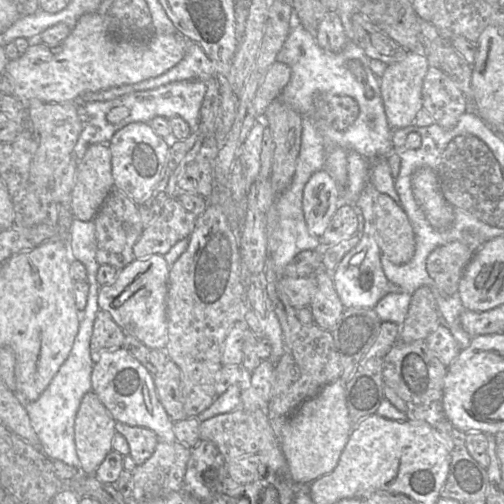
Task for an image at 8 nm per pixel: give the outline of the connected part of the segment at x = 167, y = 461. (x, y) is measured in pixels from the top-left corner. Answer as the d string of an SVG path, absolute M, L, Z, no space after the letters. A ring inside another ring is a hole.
M159 441L151 457L131 472L132 502L139 503L183 491L191 449L175 441Z

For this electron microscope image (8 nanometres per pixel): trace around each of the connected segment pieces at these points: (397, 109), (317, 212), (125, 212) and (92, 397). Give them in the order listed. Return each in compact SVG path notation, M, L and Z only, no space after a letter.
M408 52L402 60L390 65L381 79L381 97L390 127L395 130L414 124L417 113L423 108L422 87L429 63L422 52Z
M324 170L315 172L303 189L302 208L307 228L321 237L338 209L342 189Z
M112 188L105 195L92 220L96 237L96 262L122 269L134 261L133 246L139 239L143 226L138 206L121 191Z
M94 392L84 395L74 425L75 446L82 474L94 476L105 457L113 450L115 424L116 421Z

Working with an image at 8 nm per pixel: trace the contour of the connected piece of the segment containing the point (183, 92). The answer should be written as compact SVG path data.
M186 80L163 85L154 90L130 93L105 102L85 103L89 122L84 125L77 139L72 156L79 161L88 147L109 143L114 134L126 125L136 122L148 123L155 117L180 117L189 125L191 133L194 133L198 130L200 108L206 91L207 81Z

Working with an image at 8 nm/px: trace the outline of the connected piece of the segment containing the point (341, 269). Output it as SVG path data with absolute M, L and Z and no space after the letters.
M374 219L369 232L363 232L358 244L349 251L331 274L336 292L347 307L374 308L378 301L386 294L401 293L402 288L388 281L381 264L381 250L376 240Z

